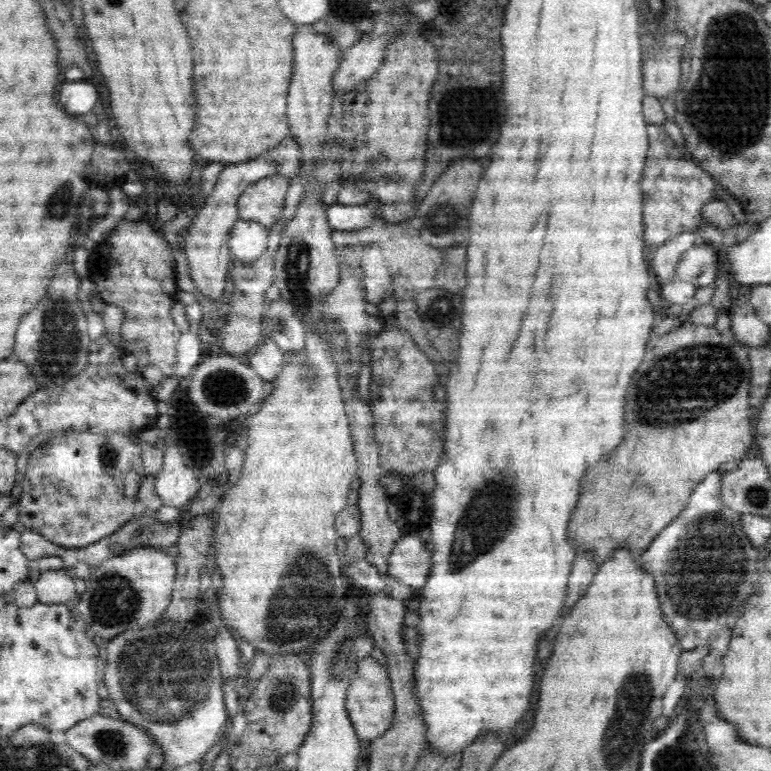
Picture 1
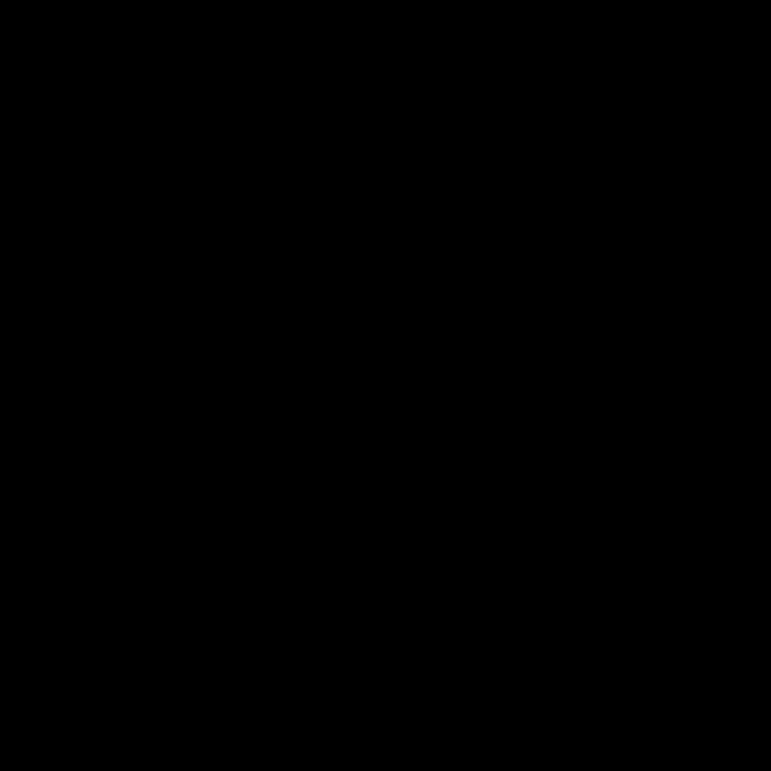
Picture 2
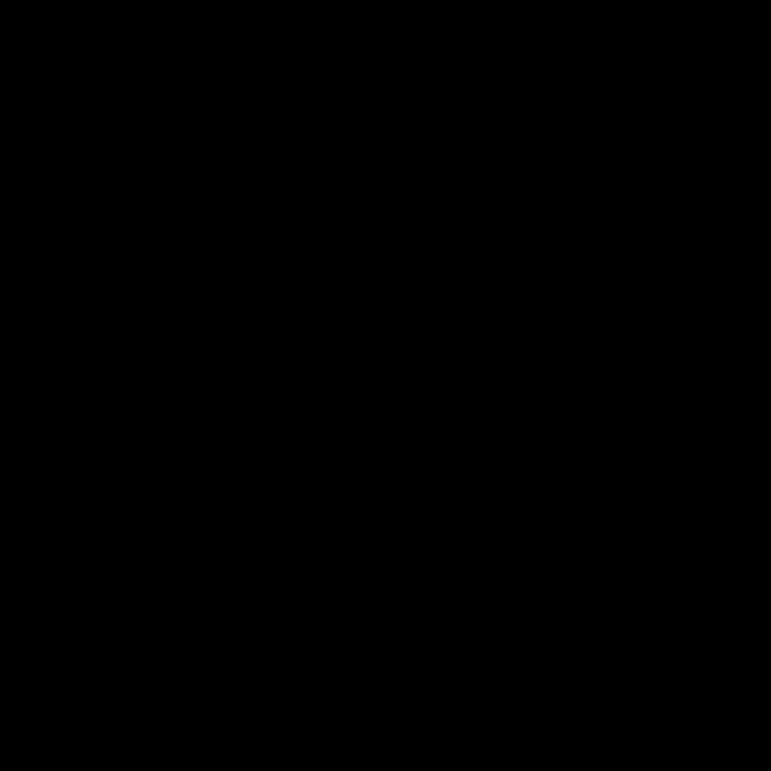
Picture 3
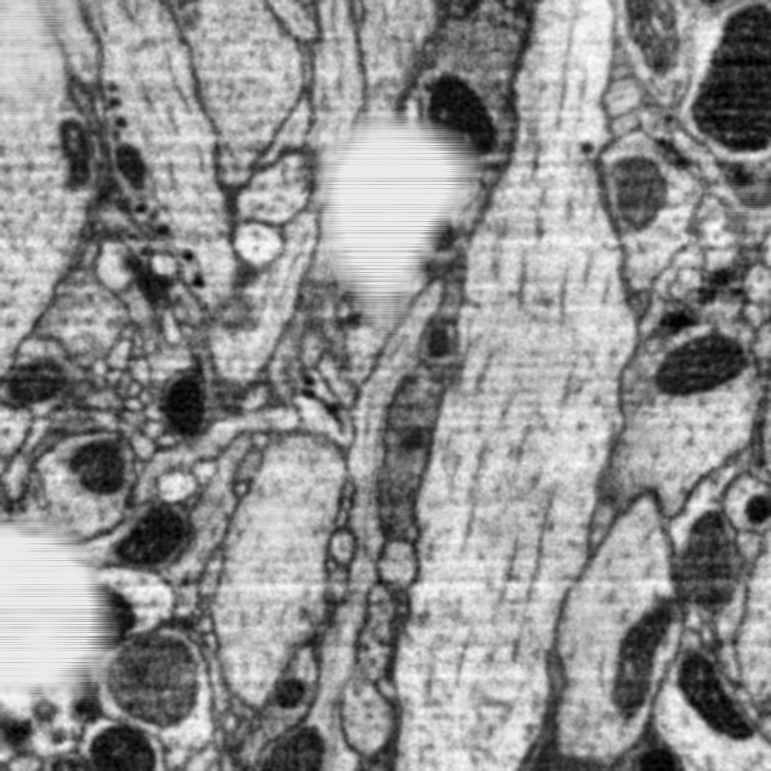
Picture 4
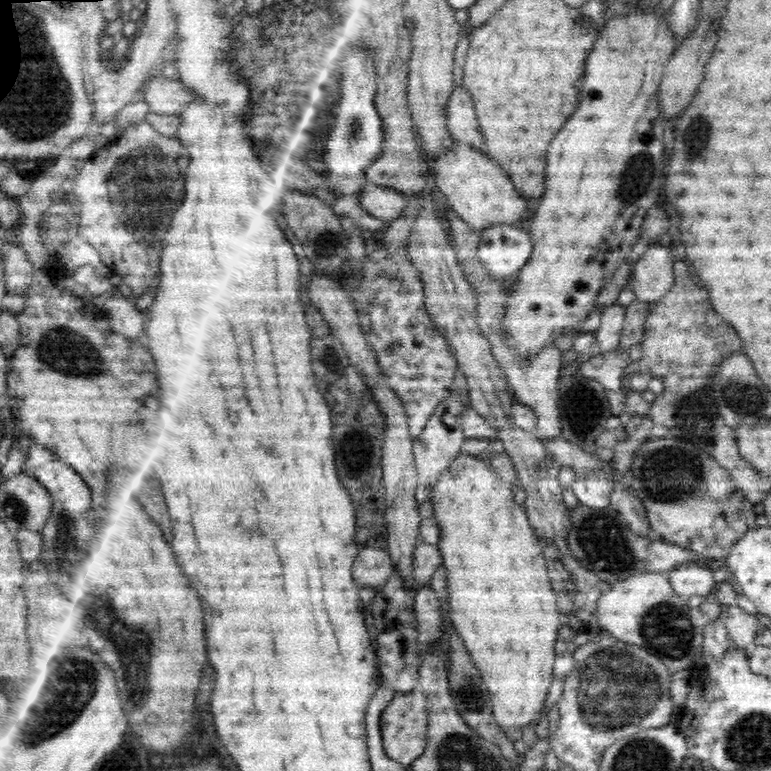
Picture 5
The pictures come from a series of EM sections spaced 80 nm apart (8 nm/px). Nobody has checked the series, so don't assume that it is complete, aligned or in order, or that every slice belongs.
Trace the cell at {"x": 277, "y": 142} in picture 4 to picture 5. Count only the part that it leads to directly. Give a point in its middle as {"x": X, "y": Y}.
{"x": 459, "y": 116}

